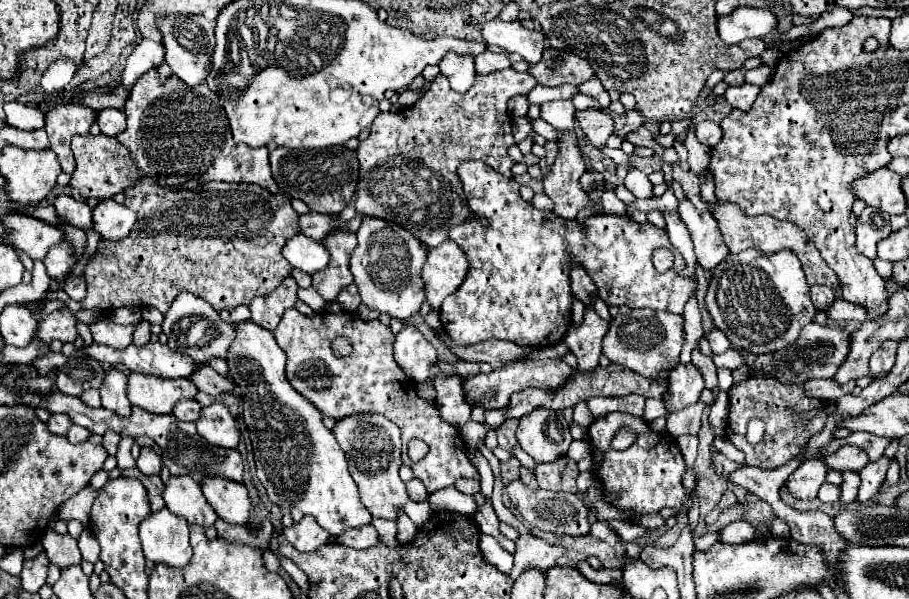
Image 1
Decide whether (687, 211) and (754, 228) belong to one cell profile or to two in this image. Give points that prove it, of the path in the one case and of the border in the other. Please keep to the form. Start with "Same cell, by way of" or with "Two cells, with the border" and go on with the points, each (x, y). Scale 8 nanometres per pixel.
Two cells, with the border (714, 215), (715, 219), (717, 220), (719, 229), (721, 230), (723, 241), (725, 241), (725, 245), (727, 245), (727, 247), (729, 248), (730, 254)

